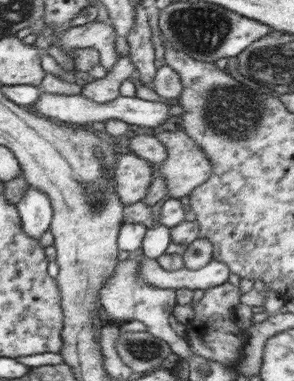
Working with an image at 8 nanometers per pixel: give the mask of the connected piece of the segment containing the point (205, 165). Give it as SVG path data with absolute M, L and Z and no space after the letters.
M184 130L164 131L156 138L166 146L168 154L157 174L167 178L170 196L187 200L192 190L211 177L213 164Z

